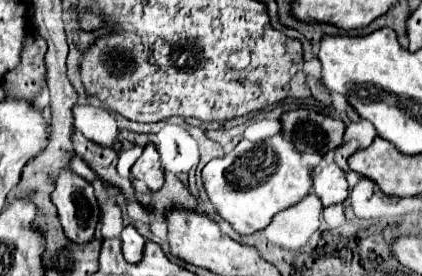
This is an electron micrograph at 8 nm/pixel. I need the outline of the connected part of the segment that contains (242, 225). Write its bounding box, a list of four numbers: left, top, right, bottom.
[203,134,311,234]

